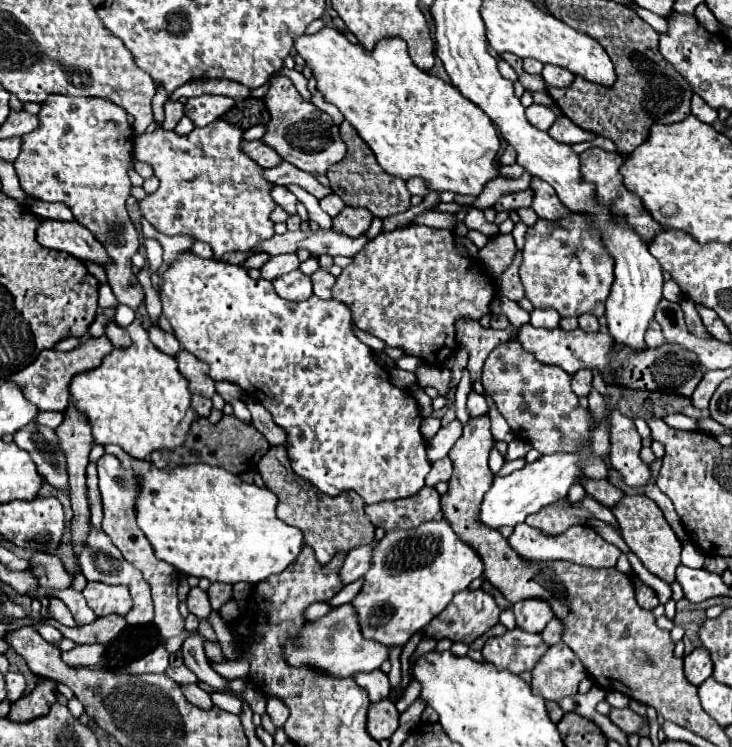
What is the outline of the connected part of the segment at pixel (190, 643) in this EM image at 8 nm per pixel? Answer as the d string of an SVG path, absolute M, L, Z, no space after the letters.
M191 635L183 641L181 645L181 655L185 659L185 665L197 675L199 681L207 683L209 687L221 691L221 693L227 693L227 695L235 695L233 689L229 687L229 681L225 677L221 677L219 673L213 671L213 667L209 665L209 659L205 657L205 651L203 651L203 641L199 635Z

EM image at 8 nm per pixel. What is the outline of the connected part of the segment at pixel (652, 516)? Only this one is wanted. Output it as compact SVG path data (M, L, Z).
M633 495L633 497L623 497L623 501L619 501L613 507L613 515L619 523L619 529L621 529L621 535L627 543L627 547L633 553L637 553L637 557L643 561L643 565L653 575L661 577L667 583L673 583L675 581L675 569L681 563L681 559L679 559L681 541L677 539L675 531L667 523L667 519L663 517L661 509L647 495Z

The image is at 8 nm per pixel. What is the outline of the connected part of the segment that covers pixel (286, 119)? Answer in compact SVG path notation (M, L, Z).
M287 77L271 79L271 87L265 95L265 105L271 113L271 121L267 123L263 141L273 147L285 161L311 175L325 175L331 165L343 159L345 143L339 139L339 127L327 113L305 101Z

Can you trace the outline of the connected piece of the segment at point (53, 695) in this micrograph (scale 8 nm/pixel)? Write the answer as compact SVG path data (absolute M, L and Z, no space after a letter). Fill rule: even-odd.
M35 675L35 679L37 679L37 687L29 695L23 695L17 703L11 705L9 717L13 721L29 721L33 717L41 717L49 713L49 707L57 701L59 683L41 675Z

